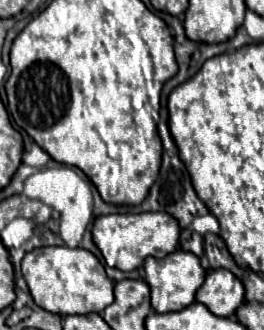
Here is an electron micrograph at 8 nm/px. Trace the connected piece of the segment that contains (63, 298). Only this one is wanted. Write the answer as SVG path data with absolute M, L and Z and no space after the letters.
M46 246L28 252L22 260L22 274L28 282L34 302L54 314L90 314L102 312L114 302L114 284L106 276L100 260L84 248L68 246Z

